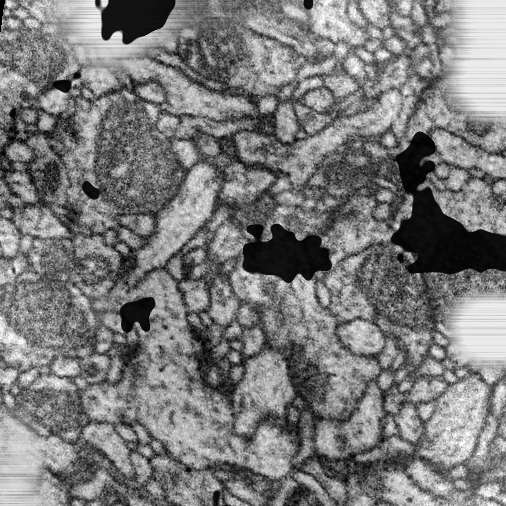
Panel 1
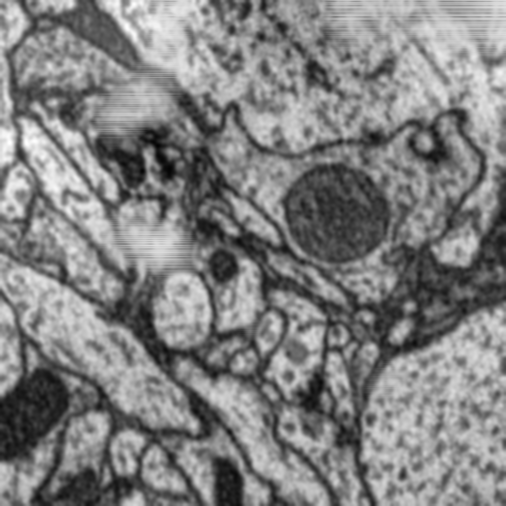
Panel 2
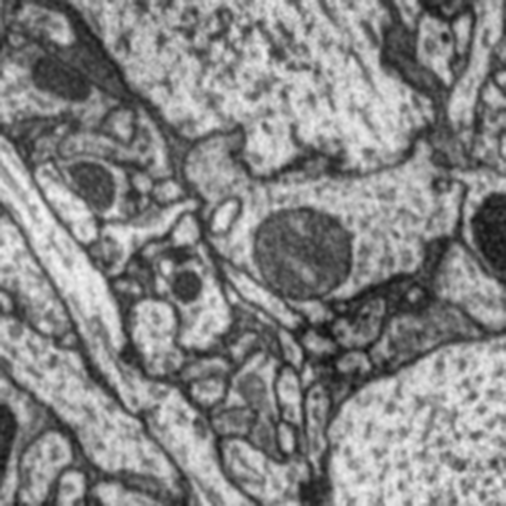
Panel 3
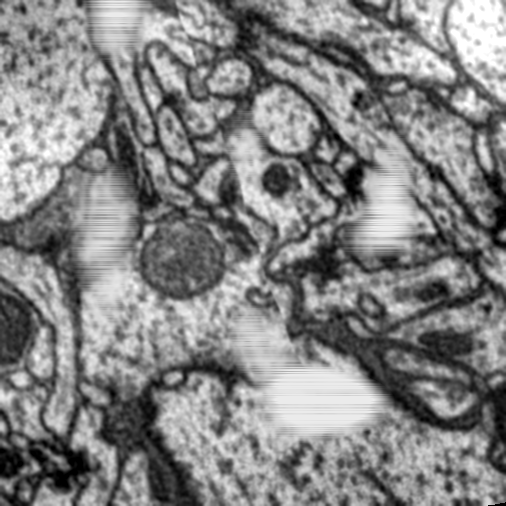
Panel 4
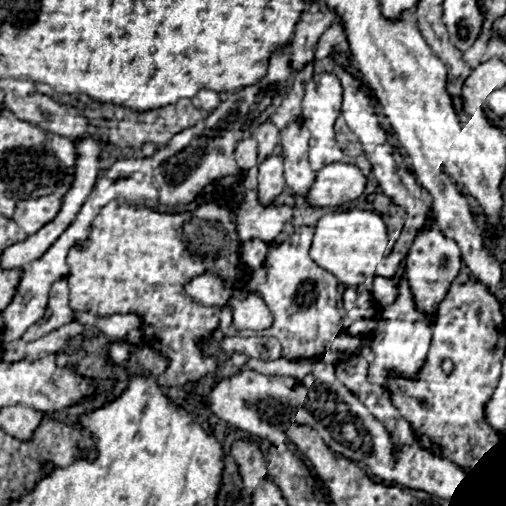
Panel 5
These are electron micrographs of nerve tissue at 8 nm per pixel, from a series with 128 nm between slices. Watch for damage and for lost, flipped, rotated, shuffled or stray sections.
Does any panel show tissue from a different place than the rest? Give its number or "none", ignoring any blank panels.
1

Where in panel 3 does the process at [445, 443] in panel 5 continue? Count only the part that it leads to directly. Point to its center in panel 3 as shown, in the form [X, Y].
[9, 264]

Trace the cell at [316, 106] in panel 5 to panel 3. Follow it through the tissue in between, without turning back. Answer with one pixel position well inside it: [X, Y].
[253, 387]

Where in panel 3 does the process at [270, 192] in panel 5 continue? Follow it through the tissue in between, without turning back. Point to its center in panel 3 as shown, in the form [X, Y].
[291, 398]

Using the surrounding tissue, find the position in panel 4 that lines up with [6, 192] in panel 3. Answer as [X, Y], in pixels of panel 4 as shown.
[472, 221]

